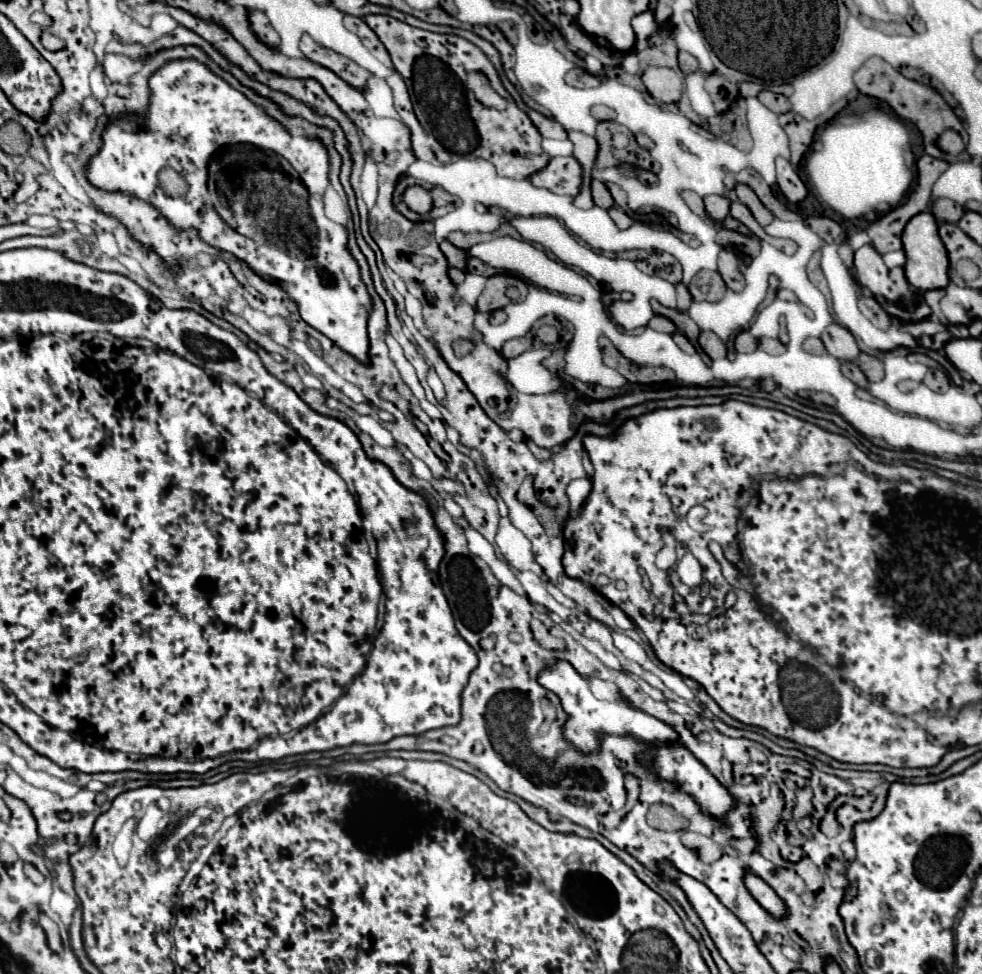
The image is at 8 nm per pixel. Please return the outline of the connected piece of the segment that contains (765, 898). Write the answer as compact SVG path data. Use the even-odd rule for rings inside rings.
M748 873L744 877L744 883L748 887L748 891L752 893L752 897L776 919L784 919L784 915L788 915L788 911L784 911L784 901L774 893L774 889L770 885L766 885L760 877Z

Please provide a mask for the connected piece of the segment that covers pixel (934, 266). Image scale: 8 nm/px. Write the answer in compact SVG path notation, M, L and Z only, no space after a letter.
M930 211L914 215L908 221L908 225L902 233L902 243L904 243L904 253L906 253L904 273L906 273L908 283L918 291L946 289L950 283L950 279L948 279L948 251L938 235L938 223Z

